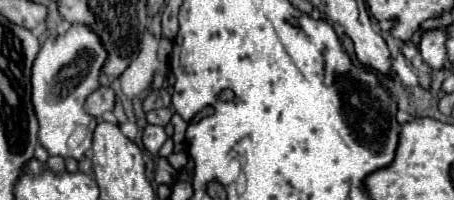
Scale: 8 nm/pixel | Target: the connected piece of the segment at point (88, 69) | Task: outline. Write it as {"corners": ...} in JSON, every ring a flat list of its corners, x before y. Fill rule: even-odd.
{"corners":[[74,24,66,34,48,36,42,44,34,62,32,104,40,124,38,138,48,154,80,160,84,152,92,146,92,134,98,122,84,112,84,100,96,88,100,88,100,72,104,60,108,60,108,52,104,52,100,36,96,36,96,32,92,32,92,28,88,28,86,24],[80,128,84,130,84,138,72,140,72,136]]}

